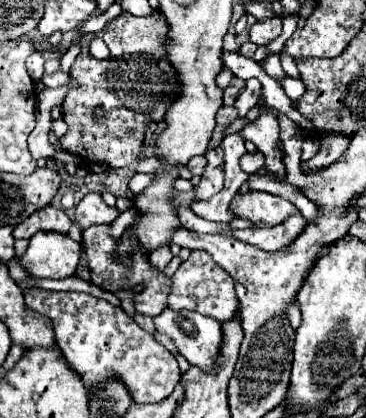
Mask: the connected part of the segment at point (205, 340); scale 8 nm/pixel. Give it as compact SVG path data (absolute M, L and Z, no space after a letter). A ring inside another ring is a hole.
M166 307L158 317L154 317L154 325L156 325L156 331L166 333L174 341L174 345L188 359L190 365L196 365L204 371L214 367L214 357L218 355L218 349L222 343L222 329L216 319L204 317L204 315L200 315L196 311L188 311L188 309L172 311L170 307Z

